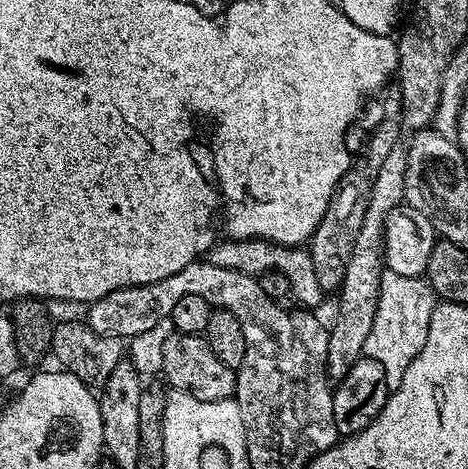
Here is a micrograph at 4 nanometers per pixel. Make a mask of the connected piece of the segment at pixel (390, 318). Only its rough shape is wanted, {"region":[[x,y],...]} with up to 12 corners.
{"region":[[382,271],[364,355],[399,386],[423,350],[435,296]]}

